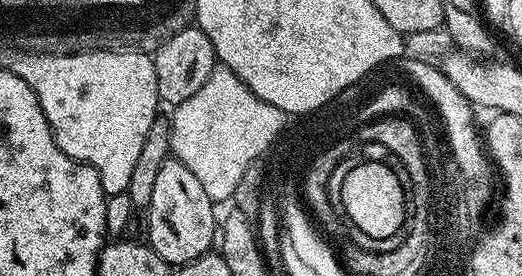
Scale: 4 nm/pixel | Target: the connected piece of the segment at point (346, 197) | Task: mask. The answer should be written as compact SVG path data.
M361 161L358 167L350 166L347 177L341 183L339 203L344 218L348 222L350 219L369 239L391 238L397 230L402 230L407 219L407 191L402 176L381 162L385 161Z

